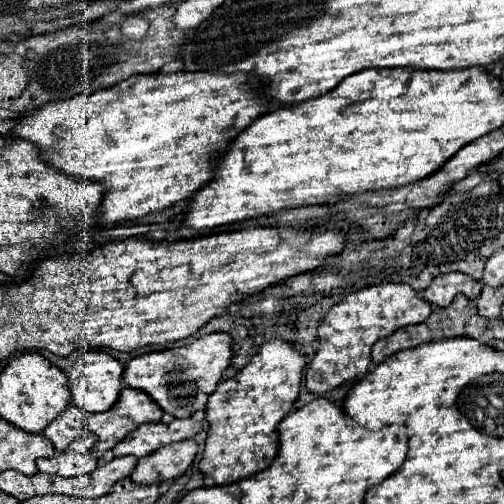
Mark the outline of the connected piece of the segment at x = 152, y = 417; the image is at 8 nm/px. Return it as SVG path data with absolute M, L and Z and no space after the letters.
M126 387L112 409L86 417L88 429L98 435L98 443L92 447L90 455L100 459L104 451L114 449L114 445L120 443L138 425L156 423L162 419L162 415L164 411L144 391Z

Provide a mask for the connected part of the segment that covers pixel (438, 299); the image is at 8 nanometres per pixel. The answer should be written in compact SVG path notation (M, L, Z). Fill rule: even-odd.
M448 273L440 275L432 281L432 285L424 291L424 299L432 305L438 307L448 307L454 299L454 295L464 293L468 299L478 299L482 291L482 283L472 279L470 275L460 275L460 273Z

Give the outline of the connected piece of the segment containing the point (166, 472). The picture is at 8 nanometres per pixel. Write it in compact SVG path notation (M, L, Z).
M194 439L172 443L172 447L140 459L136 469L130 473L130 479L140 485L154 485L168 479L178 479L192 465L196 453L198 443Z

